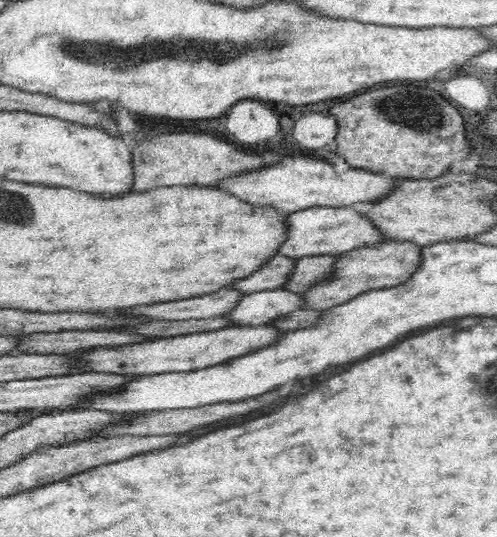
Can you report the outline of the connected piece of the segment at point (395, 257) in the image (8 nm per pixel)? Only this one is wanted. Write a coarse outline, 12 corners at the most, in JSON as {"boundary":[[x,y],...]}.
{"boundary":[[387,240],[337,254],[334,275],[302,291],[327,310],[406,283],[422,246]]}

